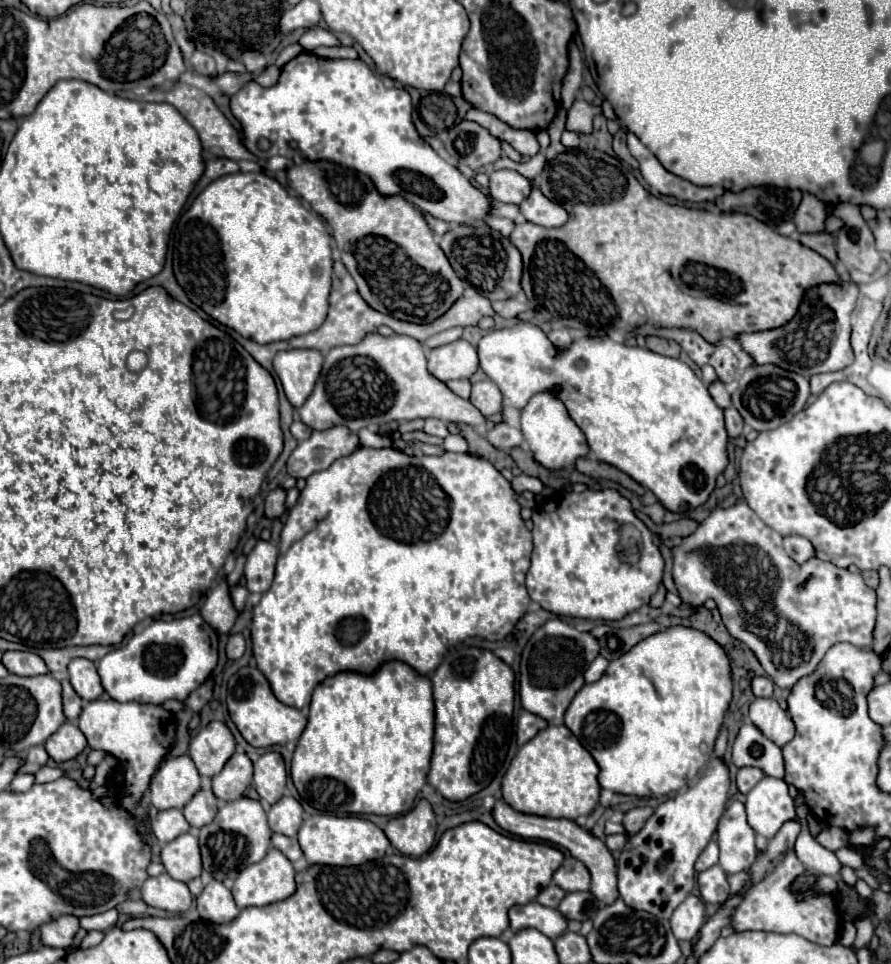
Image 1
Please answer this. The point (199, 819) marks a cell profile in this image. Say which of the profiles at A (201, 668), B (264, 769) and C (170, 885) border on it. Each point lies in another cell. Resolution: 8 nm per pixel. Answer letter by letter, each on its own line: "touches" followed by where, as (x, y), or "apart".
A: apart
B: apart
C: apart

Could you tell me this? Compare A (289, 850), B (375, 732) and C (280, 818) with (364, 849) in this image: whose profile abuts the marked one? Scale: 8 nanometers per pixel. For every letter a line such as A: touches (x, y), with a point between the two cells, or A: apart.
A: touches (301, 847)
B: touches (339, 815)
C: touches (300, 825)

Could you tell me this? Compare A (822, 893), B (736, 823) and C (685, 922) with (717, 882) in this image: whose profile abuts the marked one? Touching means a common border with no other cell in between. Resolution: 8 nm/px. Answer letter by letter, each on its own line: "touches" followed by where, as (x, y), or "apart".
A: touches (729, 885)
B: touches (722, 868)
C: touches (701, 898)

